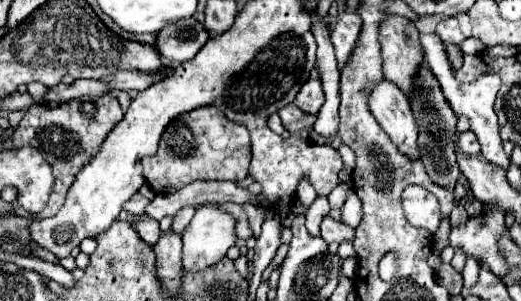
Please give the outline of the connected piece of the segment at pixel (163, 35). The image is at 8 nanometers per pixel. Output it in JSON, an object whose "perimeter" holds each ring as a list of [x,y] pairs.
{"perimeter":[[[188,17],[184,21],[176,21],[174,25],[162,29],[158,33],[156,47],[168,63],[180,65],[196,57],[196,53],[208,39],[210,33],[202,27],[202,23],[198,23],[194,17]]]}

